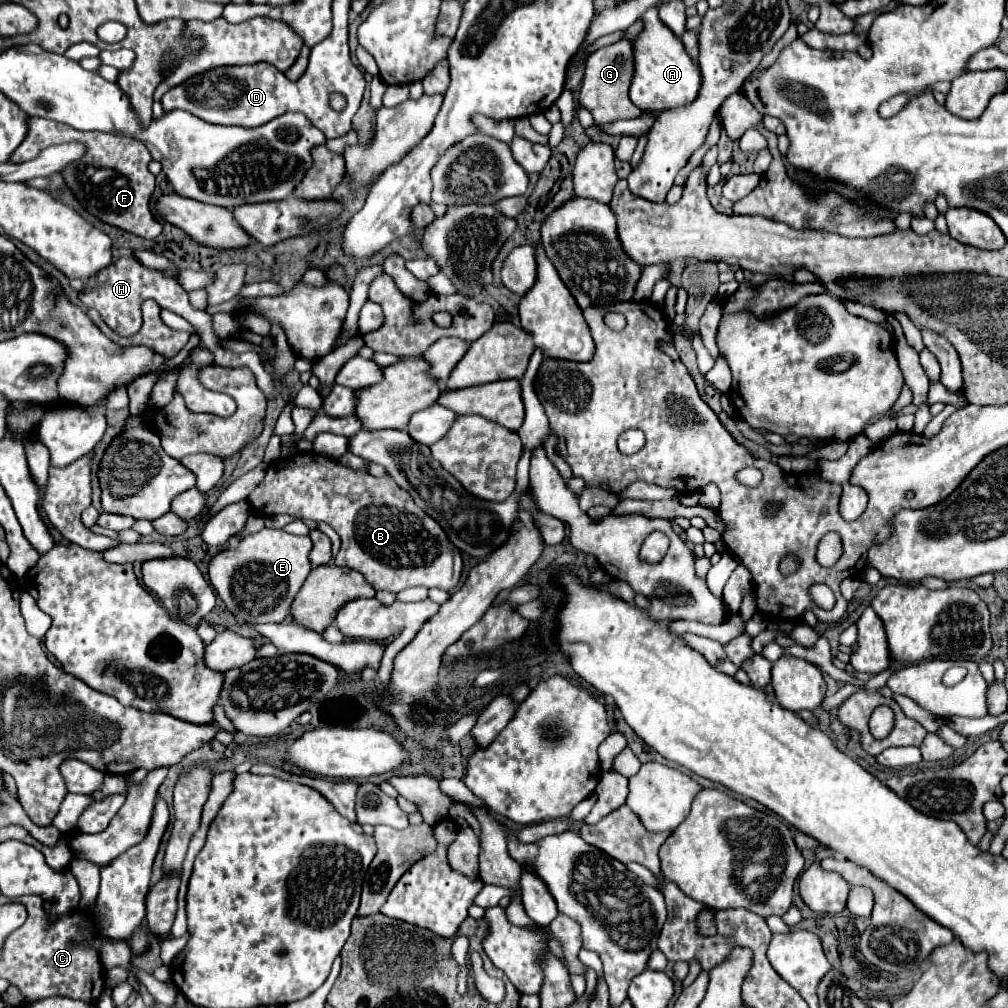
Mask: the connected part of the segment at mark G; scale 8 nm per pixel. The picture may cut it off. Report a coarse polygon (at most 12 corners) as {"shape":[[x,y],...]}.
{"shape":[[632,42],[588,58],[578,102],[596,126],[636,118]]}

